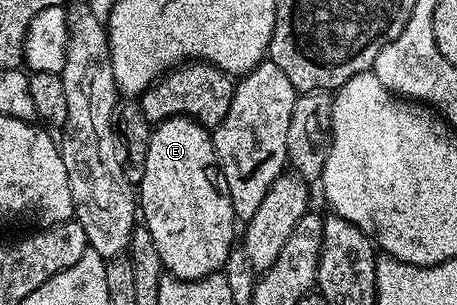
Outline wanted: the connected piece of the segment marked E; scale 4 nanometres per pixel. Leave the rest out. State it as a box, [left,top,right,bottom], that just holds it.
[139,116,239,280]

